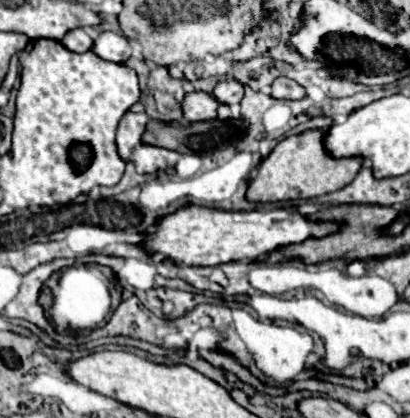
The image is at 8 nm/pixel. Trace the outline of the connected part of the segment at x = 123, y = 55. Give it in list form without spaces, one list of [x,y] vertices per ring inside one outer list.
[[[106,31],[100,33],[100,37],[94,41],[92,49],[100,59],[112,61],[112,63],[126,63],[132,57],[132,45],[124,35]]]

